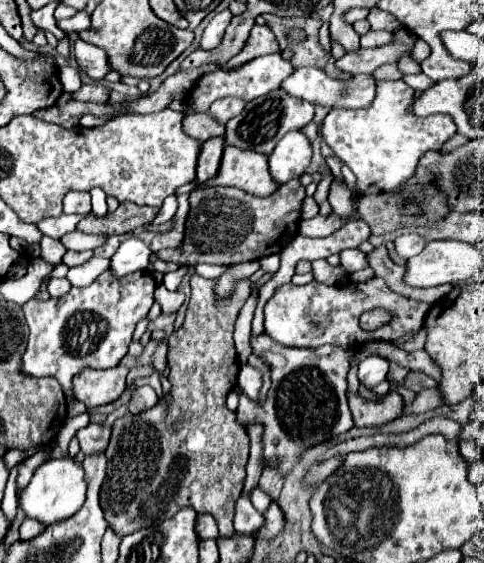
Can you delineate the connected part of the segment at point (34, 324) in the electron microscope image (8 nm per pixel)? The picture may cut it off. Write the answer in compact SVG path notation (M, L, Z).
M104 271L92 285L78 289L72 287L64 297L60 299L48 299L48 301L36 301L30 299L24 303L24 317L30 327L28 335L28 347L24 353L24 371L34 377L56 377L66 393L70 393L72 377L82 367L96 367L96 369L108 369L116 367L120 359L128 353L128 345L132 341L132 333L136 329L136 323L144 319L154 303L154 289L156 281L152 275L136 271L128 277L114 279L108 271Z

